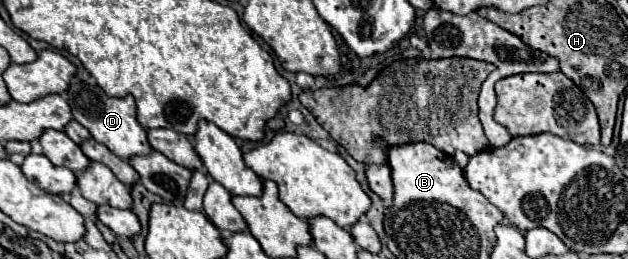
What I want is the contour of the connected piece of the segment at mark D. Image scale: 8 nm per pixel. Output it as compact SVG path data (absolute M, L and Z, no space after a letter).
M73 80L65 92L65 98L71 106L73 118L89 130L89 134L103 146L107 146L115 156L129 160L131 156L145 156L151 152L147 142L147 132L135 118L135 98L131 94L123 98L107 96L95 82Z

